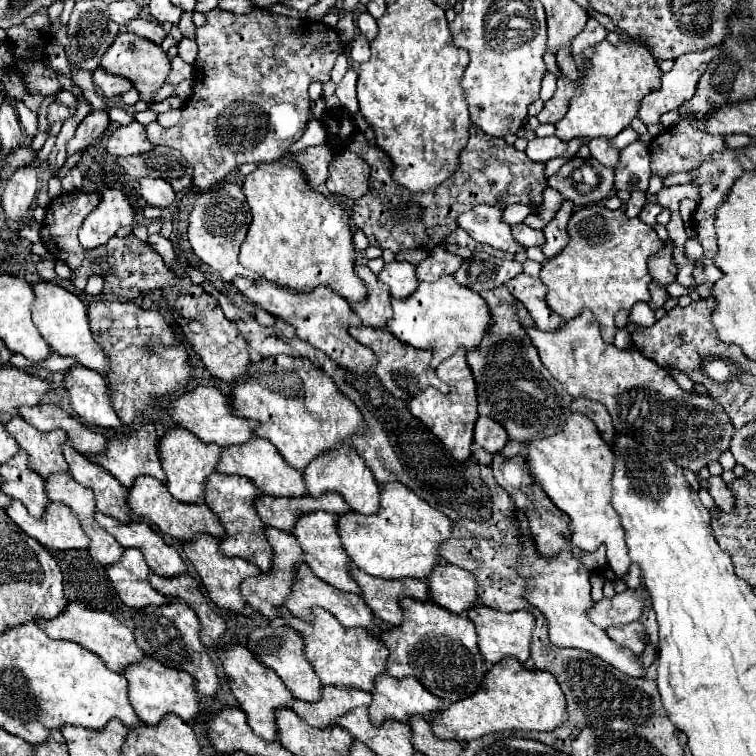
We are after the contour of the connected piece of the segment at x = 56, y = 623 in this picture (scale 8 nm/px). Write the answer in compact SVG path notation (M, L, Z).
M70 601L64 609L62 615L54 617L54 619L48 619L48 621L36 621L36 625L50 637L50 639L56 639L56 641L72 641L72 643L78 643L82 645L84 649L92 651L94 655L98 655L104 665L116 673L122 673L126 669L126 665L130 663L138 663L144 653L136 647L136 641L134 641L134 633L122 625L120 621L116 621L110 613L104 613L104 611L94 611L94 609L88 609L84 607L82 603L76 603L76 601Z

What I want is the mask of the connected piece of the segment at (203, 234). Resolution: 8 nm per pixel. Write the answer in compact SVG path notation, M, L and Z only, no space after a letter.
M222 183L222 185L216 185L216 189L202 193L190 213L188 239L190 239L194 253L198 255L202 263L216 269L226 283L232 283L236 277L248 277L248 279L260 277L258 273L248 271L238 263L240 245L248 233L250 221L252 221L252 213L248 209L246 197L242 189L234 183Z

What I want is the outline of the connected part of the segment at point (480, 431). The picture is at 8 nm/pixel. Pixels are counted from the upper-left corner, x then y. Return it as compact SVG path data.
M478 417L474 427L474 448L486 449L488 453L500 453L508 443L506 429L490 417Z

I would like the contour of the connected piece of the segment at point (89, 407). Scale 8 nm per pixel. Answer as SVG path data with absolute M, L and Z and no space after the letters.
M70 367L64 377L64 389L70 397L72 409L88 425L118 429L122 423L112 409L106 379L86 367Z

